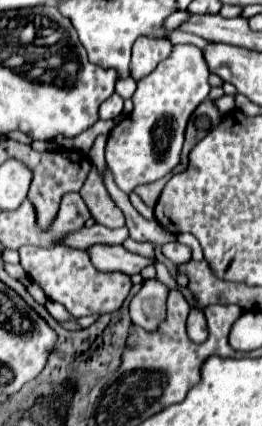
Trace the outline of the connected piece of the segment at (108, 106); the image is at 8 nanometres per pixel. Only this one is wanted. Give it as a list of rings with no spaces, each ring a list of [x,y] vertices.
[[[110,95],[102,105],[100,105],[100,119],[118,119],[122,113],[122,103],[124,99],[120,95]]]

